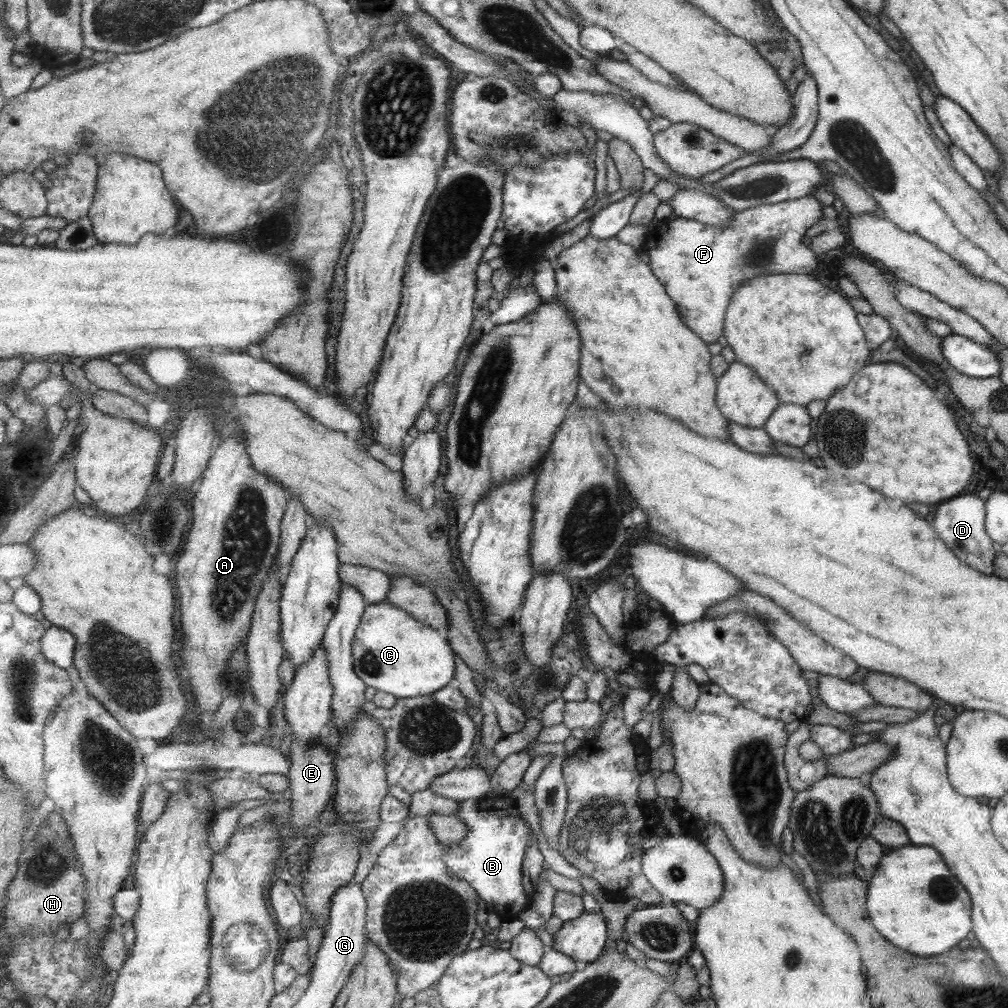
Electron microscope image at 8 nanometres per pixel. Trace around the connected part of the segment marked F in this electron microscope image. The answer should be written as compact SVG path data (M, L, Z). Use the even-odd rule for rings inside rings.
M807 195L801 198L796 198L795 200L781 201L773 204L764 204L759 206L754 206L742 211L734 211L732 214L732 220L726 225L714 225L705 224L702 222L697 222L694 220L689 220L686 218L670 218L666 220L663 225L658 229L653 230L653 248L647 250L649 256L649 266L650 270L653 270L653 274L659 279L660 282L665 282L664 290L669 290L669 298L673 298L673 302L677 302L677 306L681 306L681 318L685 318L685 322L689 322L689 326L693 326L693 330L697 330L697 334L701 334L701 340L708 343L716 342L717 338L721 336L724 332L724 316L727 312L727 304L729 304L729 298L731 298L733 292L736 292L737 288L741 286L745 281L750 278L760 277L761 275L769 274L799 274L799 273L809 273L810 270L813 271L817 267L817 260L815 260L815 253L807 248L807 244L803 246L801 244L801 238L805 234L805 230L809 226L818 226L817 220L821 218L821 204L815 200L811 195Z

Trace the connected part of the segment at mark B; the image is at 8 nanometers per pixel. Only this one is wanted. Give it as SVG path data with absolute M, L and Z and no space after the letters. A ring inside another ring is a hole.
M485 797L481 800L469 799L460 801L460 807L456 815L462 818L462 821L469 827L468 835L457 844L452 844L445 848L445 863L448 864L452 876L465 879L478 892L480 898L483 899L489 911L495 912L503 921L511 922L520 918L520 914L530 908L532 895L528 894L528 890L524 887L524 863L525 853L530 847L533 834L529 822L521 818L521 812L517 808L513 808L513 804L509 804L507 800L495 800L489 798L491 802L487 802Z

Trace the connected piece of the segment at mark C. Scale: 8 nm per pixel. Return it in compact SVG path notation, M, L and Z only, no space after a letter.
M388 602L368 606L353 644L356 673L369 686L397 699L432 695L445 688L455 676L455 653L444 633Z

